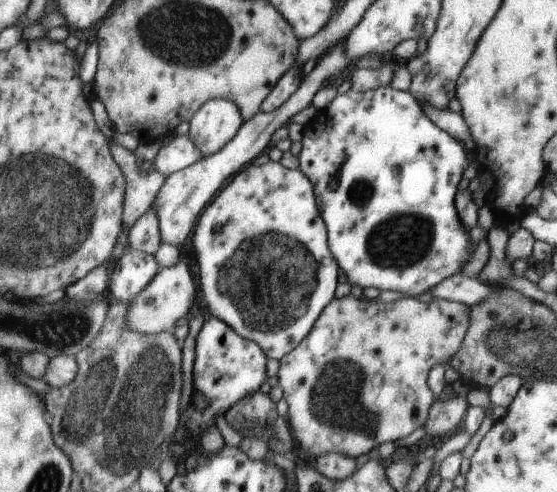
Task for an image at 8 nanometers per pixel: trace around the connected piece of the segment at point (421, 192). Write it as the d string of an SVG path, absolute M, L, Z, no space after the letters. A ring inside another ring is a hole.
M379 87L365 93L355 93L348 90L344 94L337 94L331 104L316 113L315 119L306 127L299 131L298 136L302 141L302 149L298 155L300 170L307 176L316 191L316 203L323 221L325 222L328 235L328 246L337 260L341 271L347 275L347 281L351 285L357 285L361 289L375 287L379 291L399 291L405 296L412 298L419 297L424 293L429 293L431 289L439 287L447 277L453 275L463 275L463 265L469 259L471 251L477 244L470 244L470 230L465 229L459 221L457 209L455 209L455 196L457 187L463 179L463 173L469 165L475 165L476 159L471 157L464 147L457 143L447 131L439 129L427 114L423 111L418 101L408 91L393 89L389 87Z

